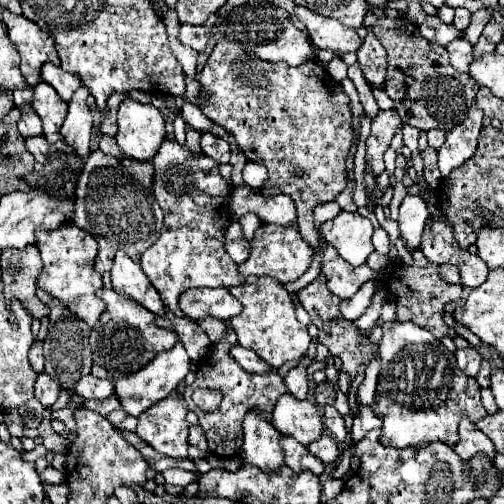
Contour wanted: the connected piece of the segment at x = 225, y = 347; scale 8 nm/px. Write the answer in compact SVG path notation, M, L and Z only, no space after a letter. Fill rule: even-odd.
M228 328L226 332L226 338L220 340L216 346L212 346L208 350L208 354L200 360L198 364L198 372L196 372L196 382L186 386L186 392L184 392L184 400L188 404L188 410L196 412L198 414L198 424L202 426L204 434L206 434L206 440L208 440L208 450L212 454L216 454L218 458L230 458L230 456L236 456L240 454L240 448L242 448L242 420L246 416L246 412L250 410L256 410L260 412L264 418L270 418L272 410L274 410L274 404L276 400L286 392L286 386L284 386L284 380L279 376L277 372L269 374L248 374L244 368L240 368L232 356L228 354L230 352L230 346L234 346L238 340L234 336L234 330ZM196 388L210 388L210 390L218 390L222 392L222 402L220 406L214 410L214 412L202 412L194 402L192 402L192 392Z

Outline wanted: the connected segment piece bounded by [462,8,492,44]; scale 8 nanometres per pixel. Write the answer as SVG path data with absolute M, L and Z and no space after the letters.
M478 10L478 12L474 12L472 14L472 22L470 22L470 28L462 34L462 38L466 38L470 44L476 44L476 40L478 40L478 36L482 34L482 30L484 30L484 26L488 24L492 20L492 12L490 10Z

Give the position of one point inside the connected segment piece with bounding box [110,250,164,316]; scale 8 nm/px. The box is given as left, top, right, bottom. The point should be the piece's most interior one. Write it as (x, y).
(128, 279)

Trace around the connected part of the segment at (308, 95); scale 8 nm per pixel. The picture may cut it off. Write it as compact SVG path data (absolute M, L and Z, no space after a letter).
M218 38L208 62L204 64L202 72L196 76L200 88L204 94L208 94L208 102L202 104L204 116L214 120L216 124L224 126L238 142L242 148L244 156L248 162L256 162L266 166L268 170L268 180L260 188L260 194L270 198L278 194L286 194L296 202L298 208L298 230L300 236L312 246L314 252L322 250L322 260L320 260L320 274L326 278L326 286L332 294L340 298L350 298L358 292L358 288L374 278L374 270L368 268L366 264L354 268L350 266L344 258L340 258L338 252L330 244L326 244L316 228L314 222L314 208L318 204L326 204L336 200L336 196L346 188L346 156L352 146L352 112L350 112L350 98L344 94L342 84L336 82L322 64L316 60L310 60L302 66L288 66L284 62L266 62L260 60L258 56L248 54L242 44L236 40L228 38Z

